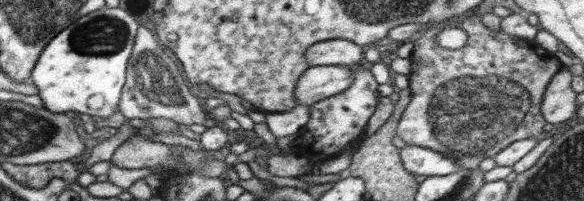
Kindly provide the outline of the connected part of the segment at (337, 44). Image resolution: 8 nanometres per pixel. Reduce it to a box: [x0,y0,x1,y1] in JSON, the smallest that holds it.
[305,39,366,66]

